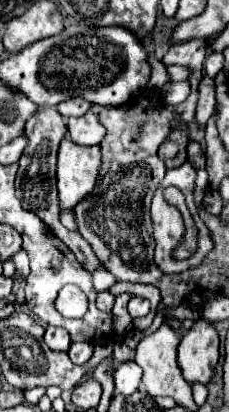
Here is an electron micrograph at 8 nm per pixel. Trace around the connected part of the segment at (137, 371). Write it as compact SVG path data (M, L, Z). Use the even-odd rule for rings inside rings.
M135 361L119 365L115 371L115 393L121 395L133 395L141 381L141 367Z

